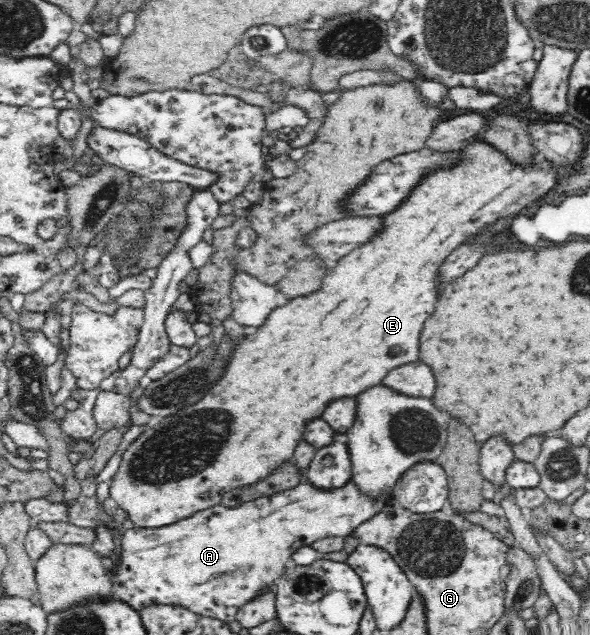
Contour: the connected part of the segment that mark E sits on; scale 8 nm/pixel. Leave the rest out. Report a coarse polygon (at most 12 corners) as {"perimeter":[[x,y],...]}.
{"perimeter":[[485,144],[151,416],[109,496],[173,524],[417,360],[467,234],[560,177]]}

